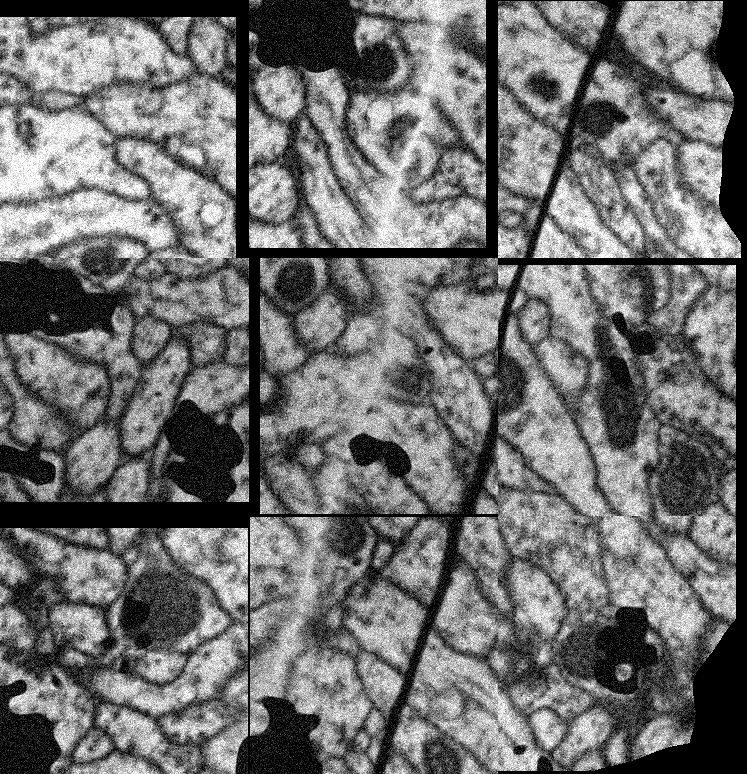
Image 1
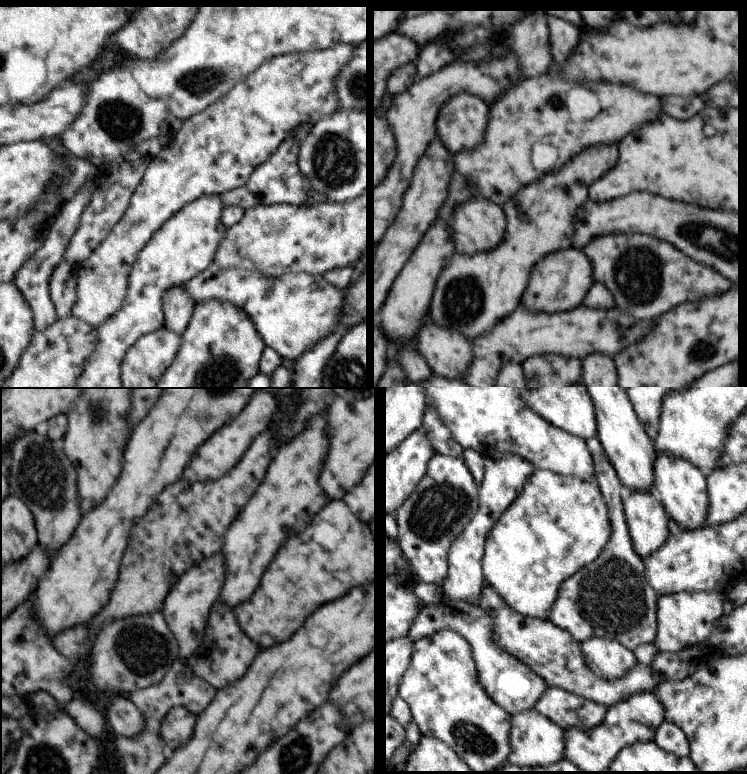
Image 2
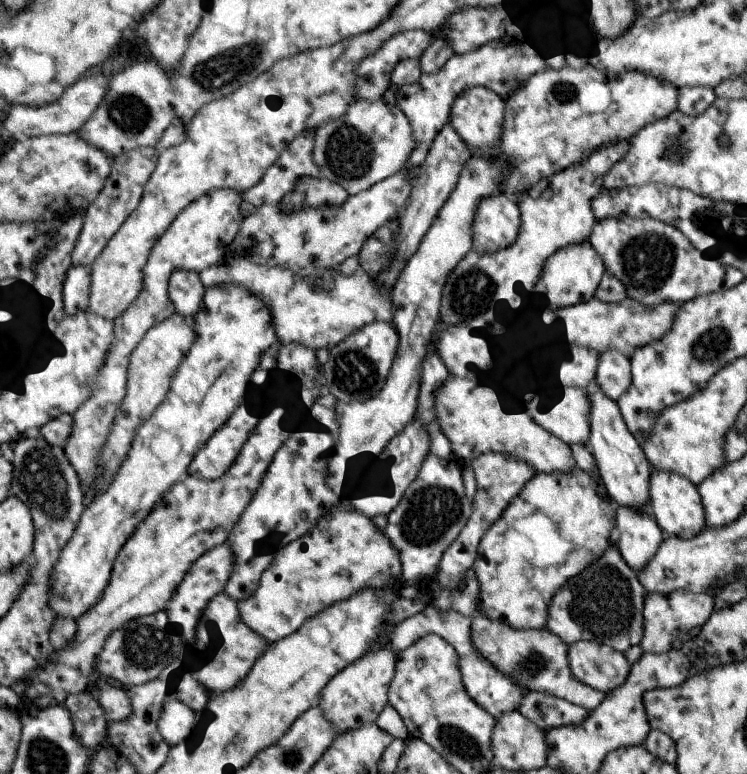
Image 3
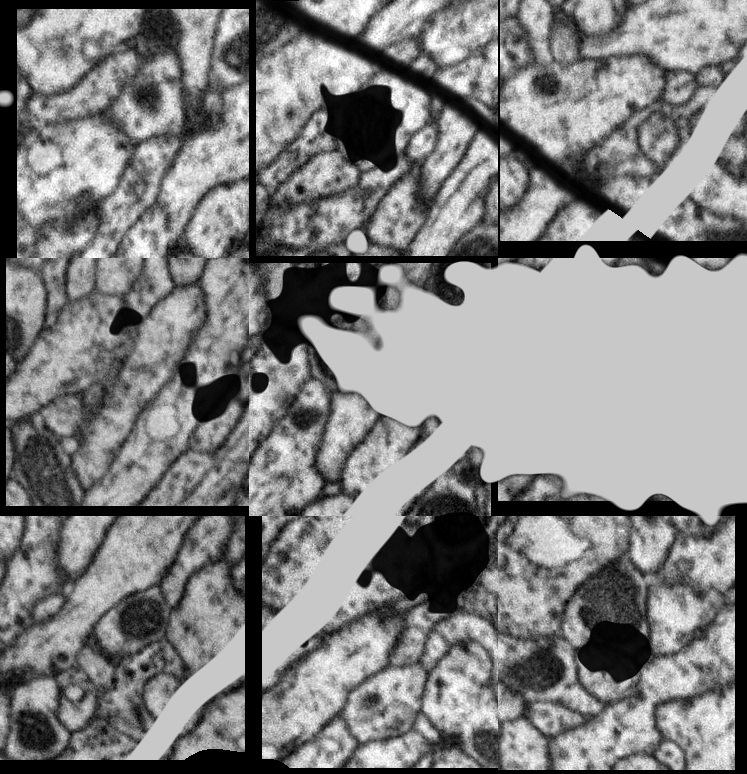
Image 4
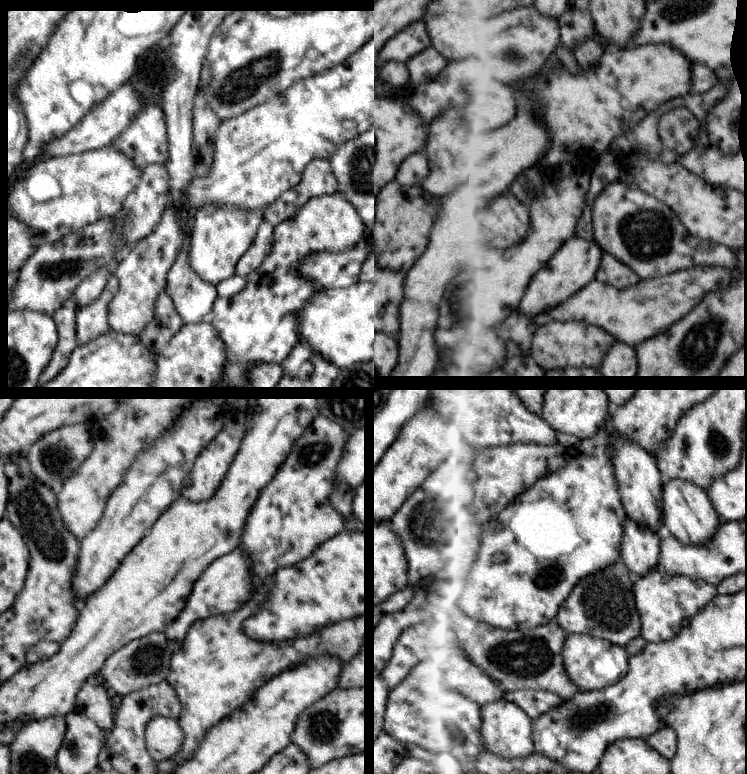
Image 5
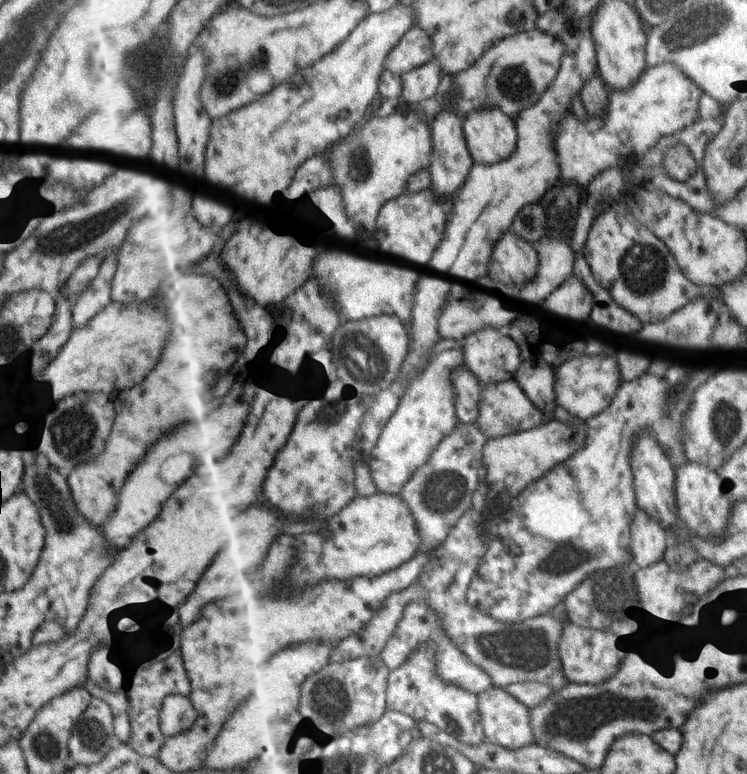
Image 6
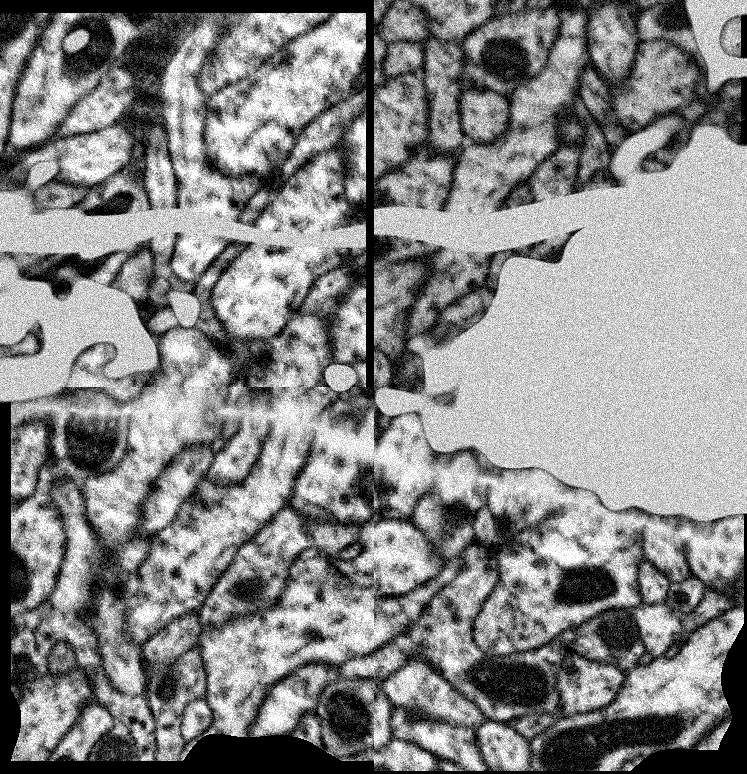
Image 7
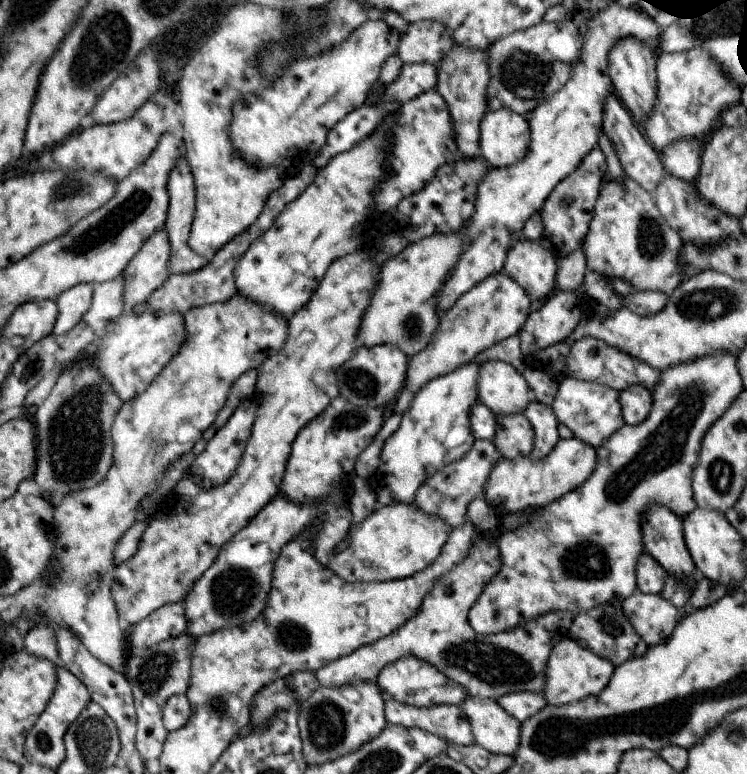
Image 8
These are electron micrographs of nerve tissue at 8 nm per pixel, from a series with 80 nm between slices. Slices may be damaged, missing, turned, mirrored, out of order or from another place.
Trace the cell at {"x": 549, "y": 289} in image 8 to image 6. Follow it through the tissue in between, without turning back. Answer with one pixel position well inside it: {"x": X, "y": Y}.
{"x": 513, "y": 262}

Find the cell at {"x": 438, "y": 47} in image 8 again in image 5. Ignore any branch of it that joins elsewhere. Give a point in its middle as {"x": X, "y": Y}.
{"x": 415, "y": 39}

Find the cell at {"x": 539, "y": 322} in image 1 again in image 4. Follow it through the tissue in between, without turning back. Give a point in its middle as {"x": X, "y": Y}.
{"x": 188, "y": 260}

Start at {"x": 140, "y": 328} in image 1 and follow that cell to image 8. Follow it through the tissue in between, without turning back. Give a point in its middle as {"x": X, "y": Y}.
{"x": 635, "y": 402}

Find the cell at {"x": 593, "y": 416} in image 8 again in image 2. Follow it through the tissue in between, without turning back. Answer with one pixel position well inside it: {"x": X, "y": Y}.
{"x": 568, "y": 406}

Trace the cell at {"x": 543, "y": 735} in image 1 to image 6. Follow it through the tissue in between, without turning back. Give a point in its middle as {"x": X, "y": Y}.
{"x": 178, "y": 715}

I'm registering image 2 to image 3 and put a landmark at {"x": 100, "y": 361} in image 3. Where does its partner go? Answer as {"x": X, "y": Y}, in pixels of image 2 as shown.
{"x": 92, "y": 367}

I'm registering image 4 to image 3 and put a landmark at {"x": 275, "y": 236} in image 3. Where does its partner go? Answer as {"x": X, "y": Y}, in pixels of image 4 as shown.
{"x": 281, "y": 216}

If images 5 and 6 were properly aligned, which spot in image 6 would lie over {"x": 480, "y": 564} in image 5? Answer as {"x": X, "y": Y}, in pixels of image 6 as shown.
{"x": 485, "y": 555}

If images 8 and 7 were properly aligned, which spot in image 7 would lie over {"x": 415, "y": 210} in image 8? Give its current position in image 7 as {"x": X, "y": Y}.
{"x": 400, "y": 193}

